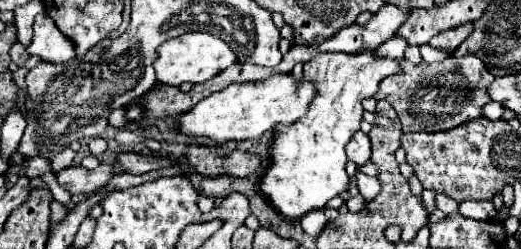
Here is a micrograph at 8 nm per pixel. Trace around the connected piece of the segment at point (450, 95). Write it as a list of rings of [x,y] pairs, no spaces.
[[[448,56],[442,62],[426,66],[424,62],[412,64],[402,58],[402,74],[386,76],[380,82],[380,90],[374,94],[376,100],[388,100],[398,112],[404,134],[410,132],[438,132],[450,130],[482,116],[482,106],[490,102],[488,84],[494,76],[486,70],[484,62],[476,56]]]

